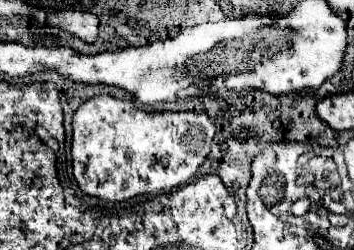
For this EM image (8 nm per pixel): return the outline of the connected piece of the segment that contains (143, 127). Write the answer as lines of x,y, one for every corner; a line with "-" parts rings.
108,94
94,96
86,100
74,114
72,120
72,170
80,190
88,196
96,196
102,200
118,202
128,200
138,194
150,192
170,192
190,180
200,164
210,154
210,144
215,136
216,127
206,112
148,112
134,106
134,102
126,98
114,98

